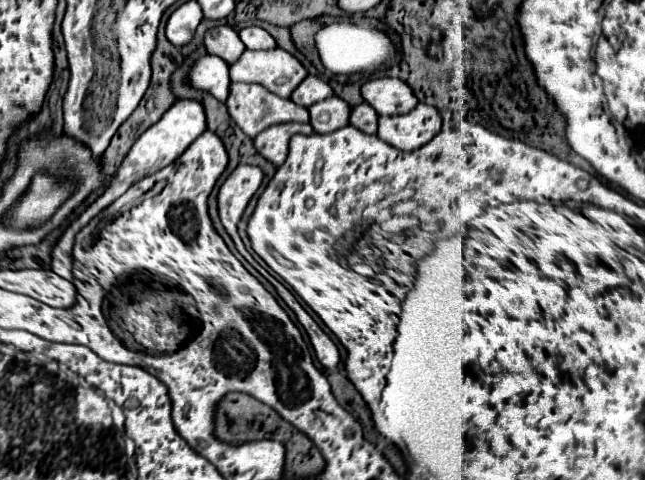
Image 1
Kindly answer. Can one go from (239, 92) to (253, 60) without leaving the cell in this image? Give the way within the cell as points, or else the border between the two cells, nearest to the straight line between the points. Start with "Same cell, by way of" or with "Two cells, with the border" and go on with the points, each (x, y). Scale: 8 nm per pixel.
Two cells, with the border (231, 82), (242, 82), (263, 85), (266, 89), (268, 89), (268, 91), (272, 91), (272, 93), (275, 93), (277, 96), (283, 98), (290, 98)

